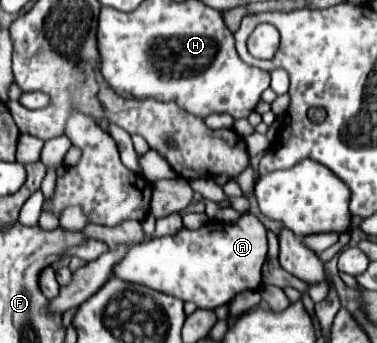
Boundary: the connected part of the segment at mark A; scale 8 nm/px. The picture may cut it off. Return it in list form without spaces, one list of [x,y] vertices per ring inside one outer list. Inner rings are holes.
[[[244,214],[234,224],[210,220],[198,230],[182,228],[174,236],[148,238],[130,252],[114,268],[114,276],[130,284],[144,284],[162,294],[194,302],[198,308],[216,308],[228,304],[244,290],[262,286],[262,264],[266,260],[268,240],[266,228],[254,214]]]

